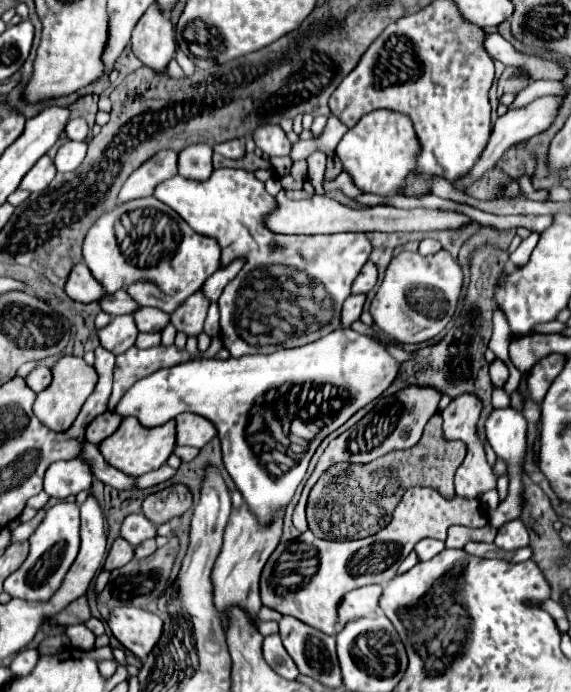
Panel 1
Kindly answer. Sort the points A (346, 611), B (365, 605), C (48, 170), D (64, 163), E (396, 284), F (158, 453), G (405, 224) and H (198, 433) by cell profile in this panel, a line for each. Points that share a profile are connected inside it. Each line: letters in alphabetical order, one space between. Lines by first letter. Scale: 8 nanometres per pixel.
A B
C
D
E
F
G
H

